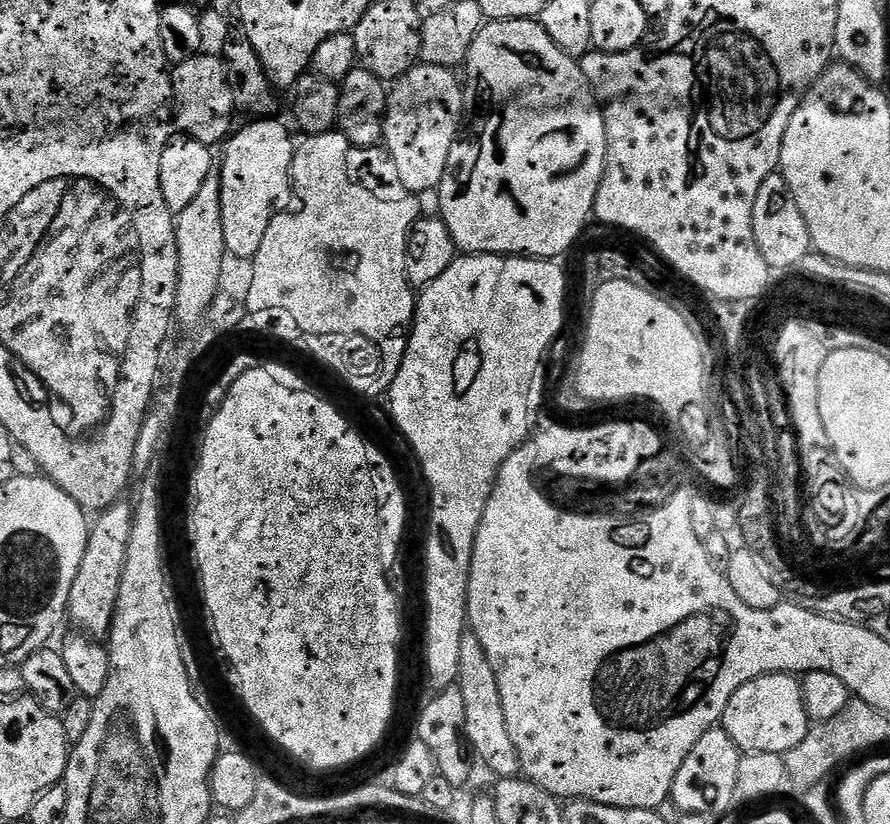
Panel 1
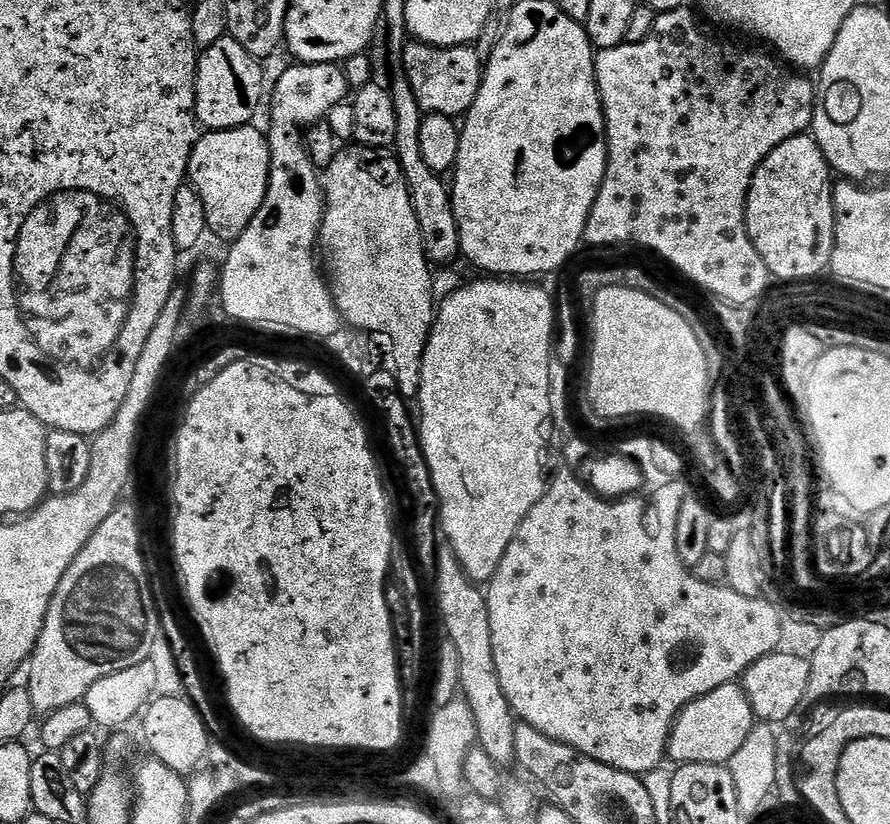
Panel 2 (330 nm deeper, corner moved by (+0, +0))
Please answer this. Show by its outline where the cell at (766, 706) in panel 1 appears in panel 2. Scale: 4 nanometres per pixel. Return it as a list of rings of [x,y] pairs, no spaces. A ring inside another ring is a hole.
[[[739,683],[718,686],[718,690],[710,690],[710,694],[698,697],[676,715],[672,732],[668,736],[667,759],[676,760],[677,765],[727,765],[728,760],[734,758],[734,753],[742,747],[742,742],[750,738],[750,730],[757,723],[750,706],[750,698]]]

